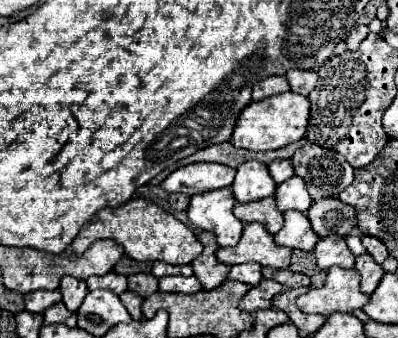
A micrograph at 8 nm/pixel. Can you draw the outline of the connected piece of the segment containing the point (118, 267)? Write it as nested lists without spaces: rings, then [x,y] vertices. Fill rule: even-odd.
[[[122,257],[116,265],[114,265],[114,271],[116,273],[122,273],[122,275],[132,275],[132,273],[150,273],[152,271],[152,263],[138,263],[130,257]]]

